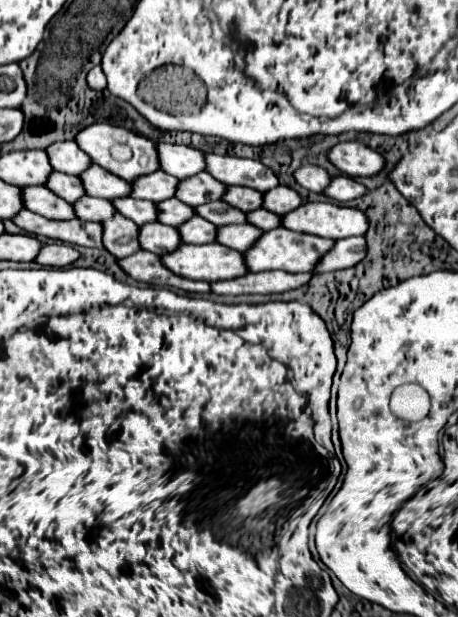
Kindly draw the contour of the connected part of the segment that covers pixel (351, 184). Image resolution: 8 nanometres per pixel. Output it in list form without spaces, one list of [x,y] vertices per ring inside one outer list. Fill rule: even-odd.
[[[339,175],[331,179],[331,185],[327,191],[323,191],[325,197],[333,199],[333,201],[351,201],[351,199],[359,199],[367,193],[367,189],[357,183],[355,179],[347,177],[347,175]]]

